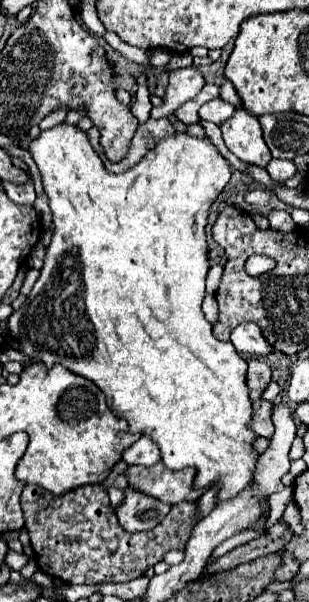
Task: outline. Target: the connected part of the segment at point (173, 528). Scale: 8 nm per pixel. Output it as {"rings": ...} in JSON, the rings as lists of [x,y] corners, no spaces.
{"rings":[[[96,484],[76,488],[64,496],[52,496],[40,486],[26,486],[22,512],[30,534],[36,562],[42,572],[60,578],[64,584],[130,582],[158,564],[168,550],[184,550],[196,520],[196,504],[176,504],[168,516],[150,532],[130,534],[120,528],[110,510],[108,494]]]}

